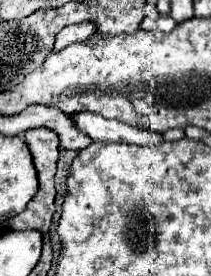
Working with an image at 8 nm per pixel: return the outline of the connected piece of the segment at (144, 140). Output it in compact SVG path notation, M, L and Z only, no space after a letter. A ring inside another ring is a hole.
M77 112L71 116L79 130L85 130L93 140L107 140L107 142L125 142L137 146L157 146L163 142L163 134L153 130L141 130L119 120L105 120L93 112Z

